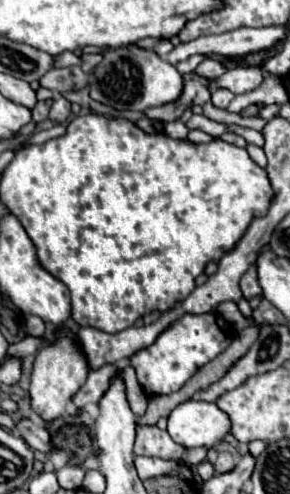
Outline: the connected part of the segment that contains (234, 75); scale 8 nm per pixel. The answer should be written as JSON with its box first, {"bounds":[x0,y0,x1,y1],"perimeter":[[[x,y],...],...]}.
{"bounds":[209,68,247,94],"perimeter":[[[233,68],[233,70],[227,70],[223,76],[215,78],[215,80],[209,80],[209,90],[217,90],[217,88],[229,88],[231,92],[235,94],[243,94],[247,88],[245,86],[245,70],[241,68]]]}

